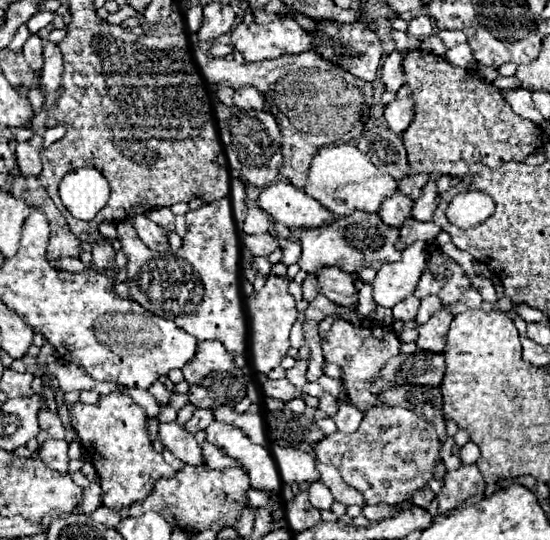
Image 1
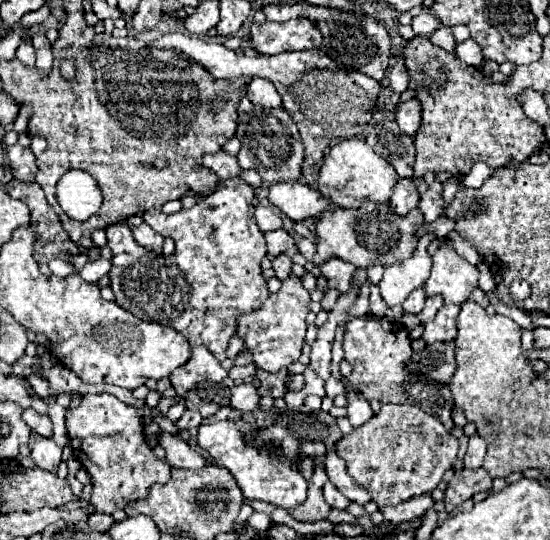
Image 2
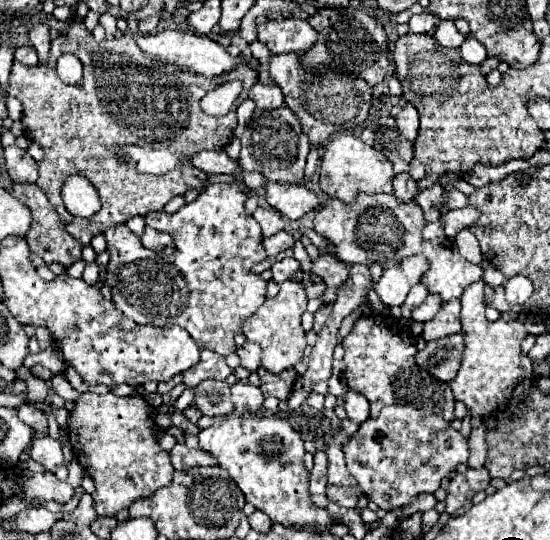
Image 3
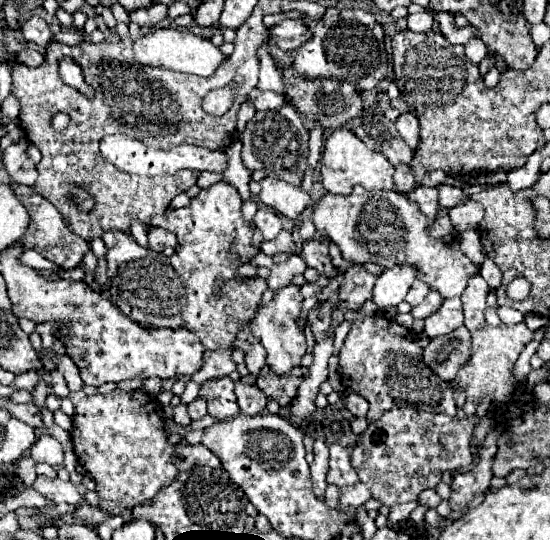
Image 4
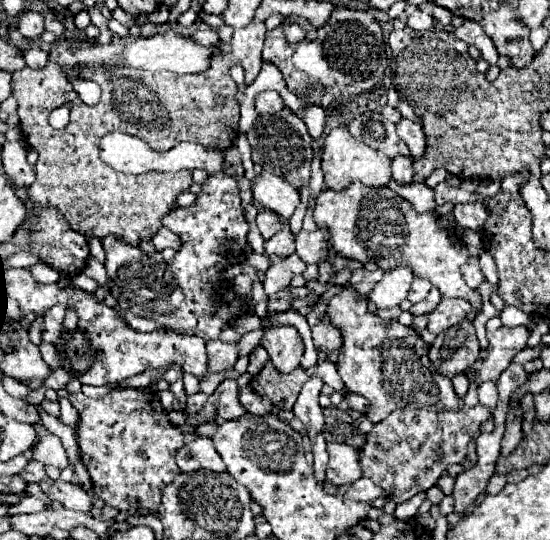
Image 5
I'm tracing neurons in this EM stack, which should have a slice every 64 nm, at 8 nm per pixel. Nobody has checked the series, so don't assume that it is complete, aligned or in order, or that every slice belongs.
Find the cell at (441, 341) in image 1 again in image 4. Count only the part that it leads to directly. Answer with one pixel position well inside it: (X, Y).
(450, 317)

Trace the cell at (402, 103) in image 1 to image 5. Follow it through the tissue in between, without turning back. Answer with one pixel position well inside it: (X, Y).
(412, 133)

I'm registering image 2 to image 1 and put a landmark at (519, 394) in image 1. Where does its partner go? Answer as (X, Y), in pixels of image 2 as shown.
(522, 393)

